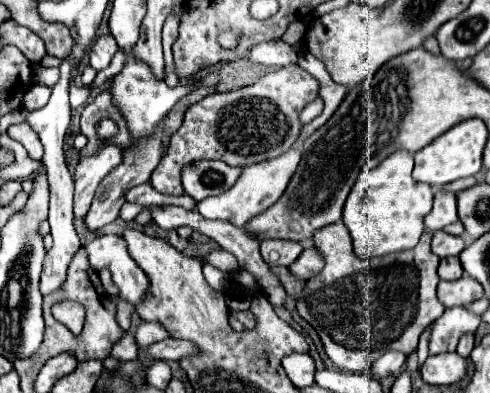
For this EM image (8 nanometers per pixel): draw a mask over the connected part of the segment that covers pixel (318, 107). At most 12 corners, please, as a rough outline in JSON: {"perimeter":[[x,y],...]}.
{"perimeter":[[322,100],[308,104],[300,112],[300,124],[312,122],[322,112]]}

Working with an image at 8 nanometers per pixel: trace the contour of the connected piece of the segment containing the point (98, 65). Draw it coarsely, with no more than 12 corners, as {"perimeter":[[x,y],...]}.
{"perimeter":[[112,34],[100,36],[90,48],[90,66],[104,70],[118,46]]}

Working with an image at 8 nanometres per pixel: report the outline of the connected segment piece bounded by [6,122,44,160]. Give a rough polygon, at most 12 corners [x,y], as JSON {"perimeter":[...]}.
{"perimeter":[[30,124],[8,126],[6,132],[26,148],[32,160],[44,152],[38,134]]}

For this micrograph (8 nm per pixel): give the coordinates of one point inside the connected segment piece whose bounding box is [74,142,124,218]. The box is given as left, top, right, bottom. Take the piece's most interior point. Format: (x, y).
(91, 169)

